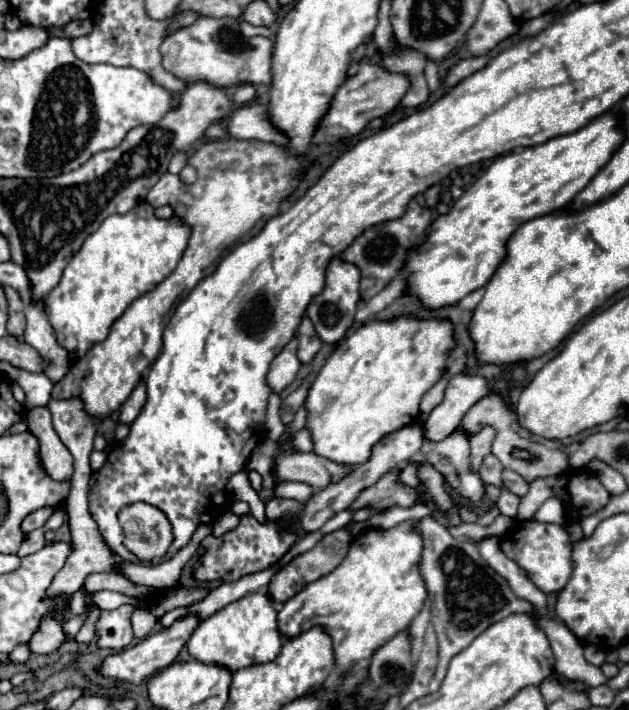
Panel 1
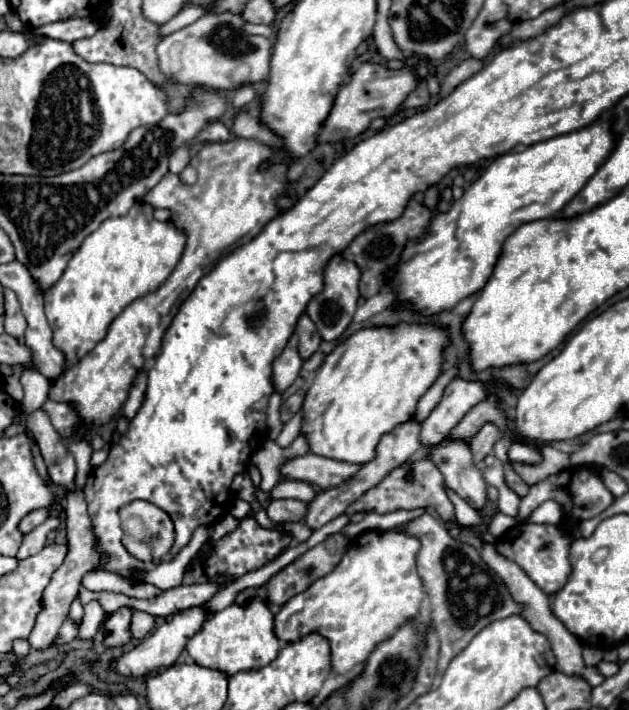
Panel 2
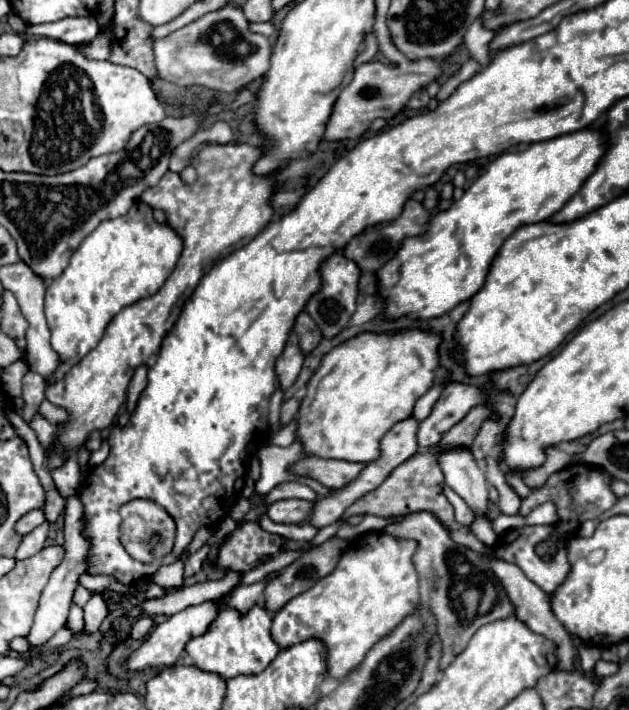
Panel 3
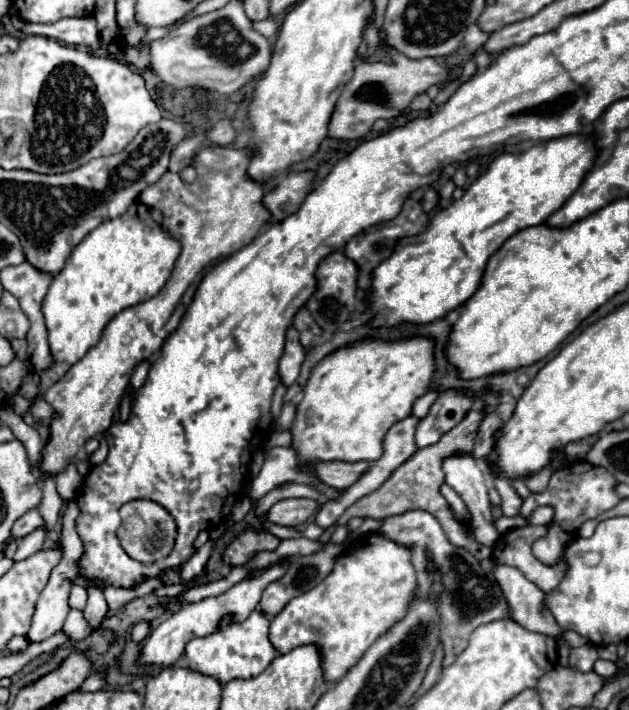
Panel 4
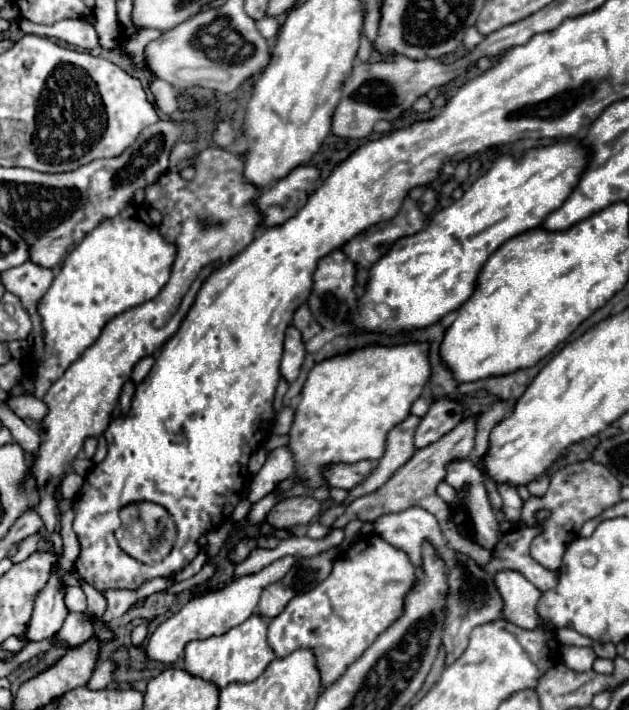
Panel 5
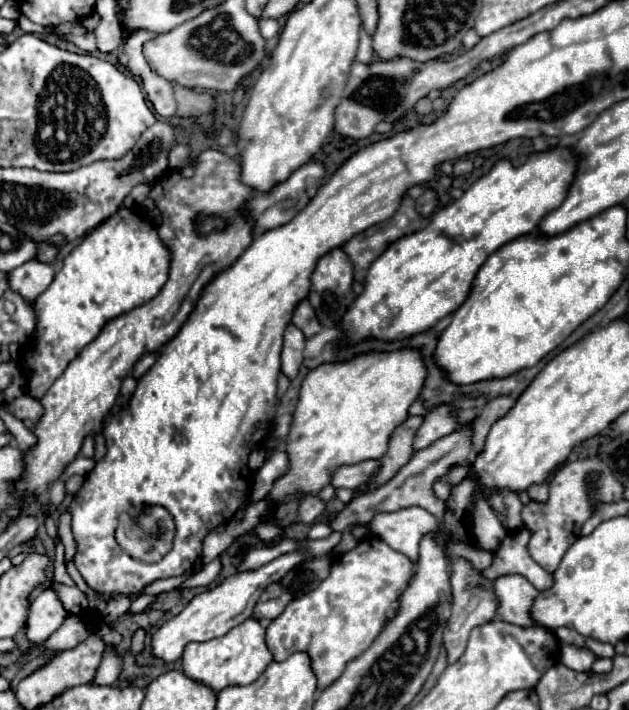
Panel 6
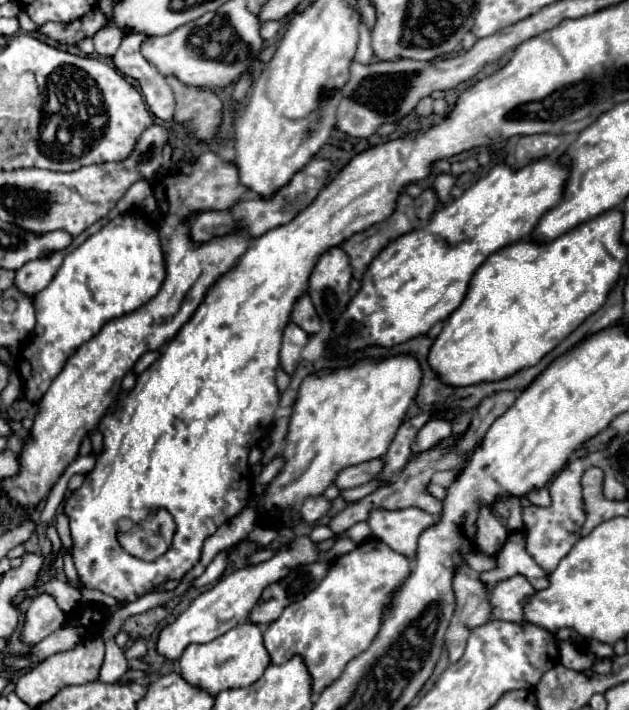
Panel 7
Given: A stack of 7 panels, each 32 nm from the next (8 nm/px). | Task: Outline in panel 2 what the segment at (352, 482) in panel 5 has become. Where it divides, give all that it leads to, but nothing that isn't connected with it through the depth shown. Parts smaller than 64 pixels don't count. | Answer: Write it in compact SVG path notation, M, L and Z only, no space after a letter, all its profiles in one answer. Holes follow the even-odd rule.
M304 454L296 460L288 460L282 468L284 468L284 476L292 480L314 482L326 490L350 480L360 470L360 464L338 462L338 460L322 458L316 454Z

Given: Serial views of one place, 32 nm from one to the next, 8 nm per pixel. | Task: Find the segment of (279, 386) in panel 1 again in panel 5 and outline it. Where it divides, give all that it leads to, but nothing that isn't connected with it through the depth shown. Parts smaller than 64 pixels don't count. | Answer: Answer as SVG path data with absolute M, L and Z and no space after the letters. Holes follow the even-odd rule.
M288 326L286 330L286 340L284 340L284 354L282 354L282 364L280 364L280 374L288 380L294 382L300 366L304 362L306 350L304 350L304 340L300 330L296 330L294 326Z

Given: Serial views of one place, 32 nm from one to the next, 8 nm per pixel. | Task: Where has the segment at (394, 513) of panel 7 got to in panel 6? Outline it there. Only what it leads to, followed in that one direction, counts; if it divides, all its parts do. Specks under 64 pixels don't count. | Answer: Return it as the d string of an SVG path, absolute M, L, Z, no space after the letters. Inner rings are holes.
M416 506L398 512L378 512L368 526L374 536L384 540L390 548L406 554L412 562L418 560L420 536L438 530L436 518Z

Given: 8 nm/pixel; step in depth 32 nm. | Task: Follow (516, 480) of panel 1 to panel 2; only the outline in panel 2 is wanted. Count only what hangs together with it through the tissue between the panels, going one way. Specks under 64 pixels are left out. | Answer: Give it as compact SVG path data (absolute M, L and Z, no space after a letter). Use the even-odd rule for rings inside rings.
M506 470L504 476L506 476L506 484L508 484L518 496L524 496L524 494L528 492L528 486L524 484L524 480L522 480L514 470Z

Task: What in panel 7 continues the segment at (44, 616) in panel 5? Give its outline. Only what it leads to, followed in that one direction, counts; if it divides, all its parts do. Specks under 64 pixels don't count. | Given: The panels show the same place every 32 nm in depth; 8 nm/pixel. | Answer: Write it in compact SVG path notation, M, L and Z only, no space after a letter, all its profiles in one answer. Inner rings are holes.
M46 594L36 596L28 604L28 610L24 614L20 640L30 646L38 644L42 638L46 638L48 634L60 628L60 624L64 622L64 616L66 614L56 606L56 602L50 596Z

